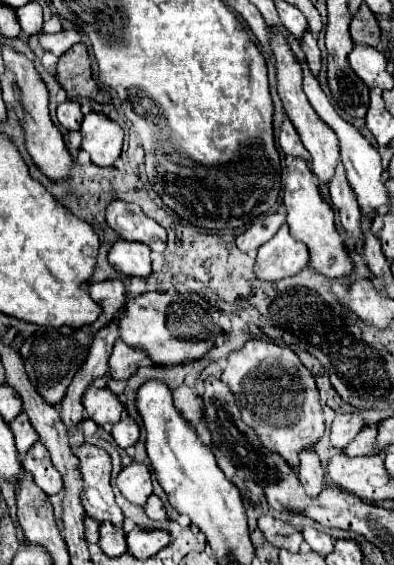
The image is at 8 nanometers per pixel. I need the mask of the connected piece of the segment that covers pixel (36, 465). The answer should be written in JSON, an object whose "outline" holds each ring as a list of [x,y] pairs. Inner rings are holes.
{"outline":[[[41,442],[33,444],[33,448],[25,454],[23,458],[23,470],[33,474],[33,482],[45,492],[45,494],[57,494],[63,490],[63,482],[61,482],[61,474],[57,474],[57,470],[51,464],[49,452],[45,450],[45,446]]]}

